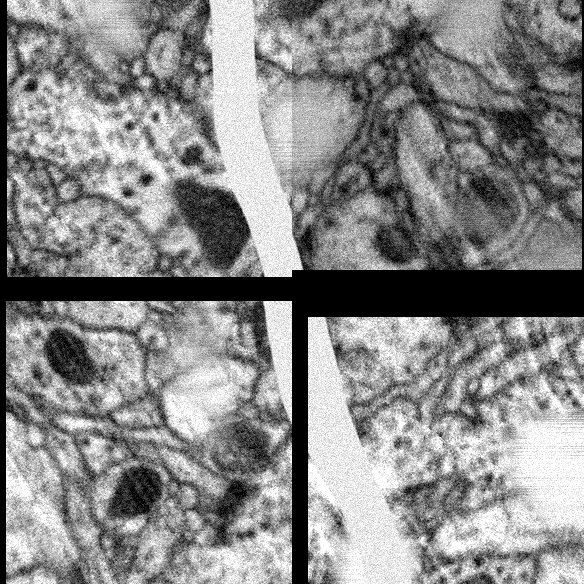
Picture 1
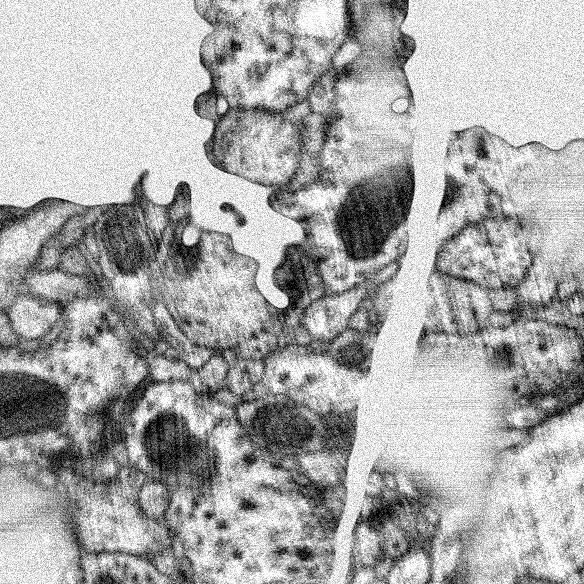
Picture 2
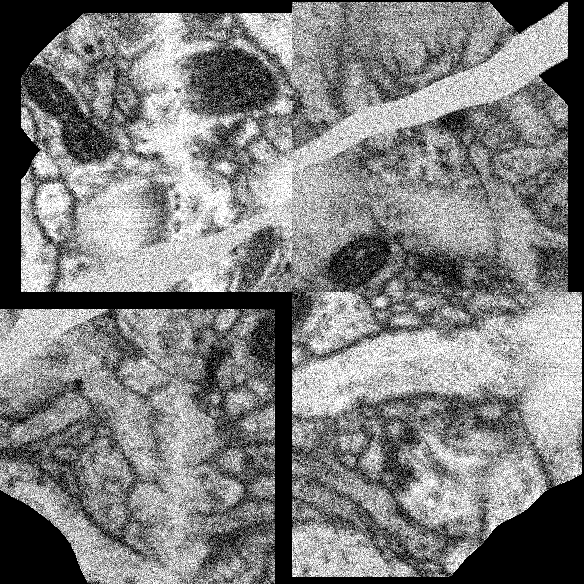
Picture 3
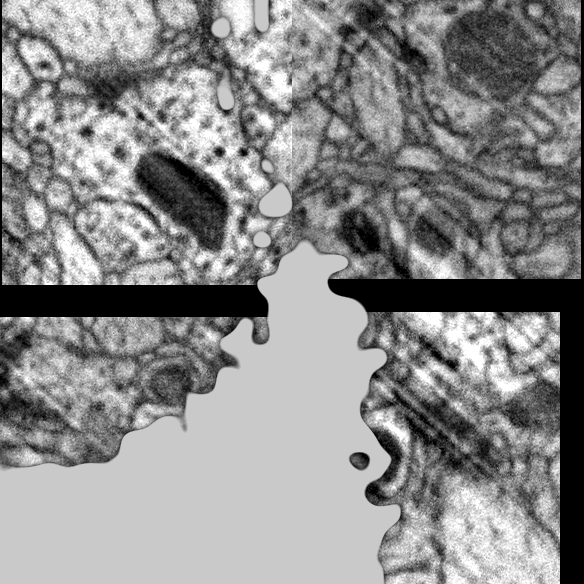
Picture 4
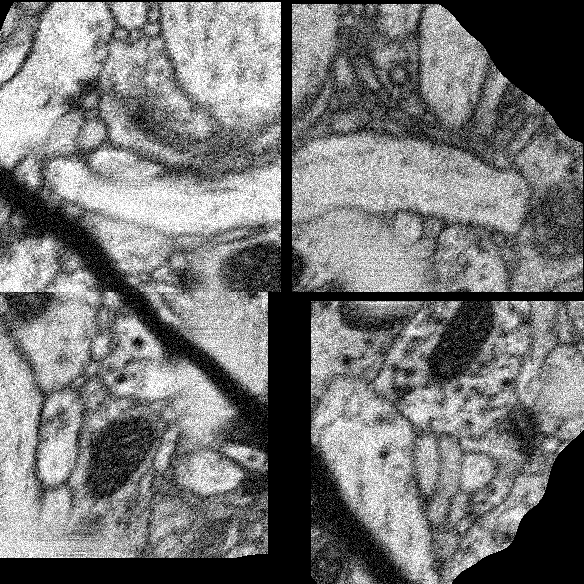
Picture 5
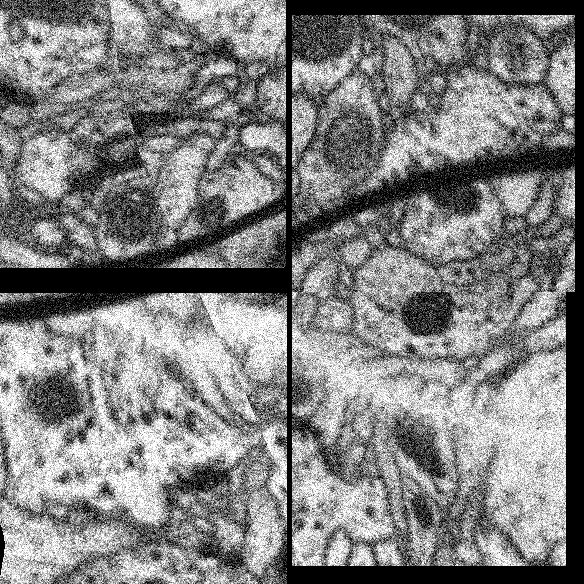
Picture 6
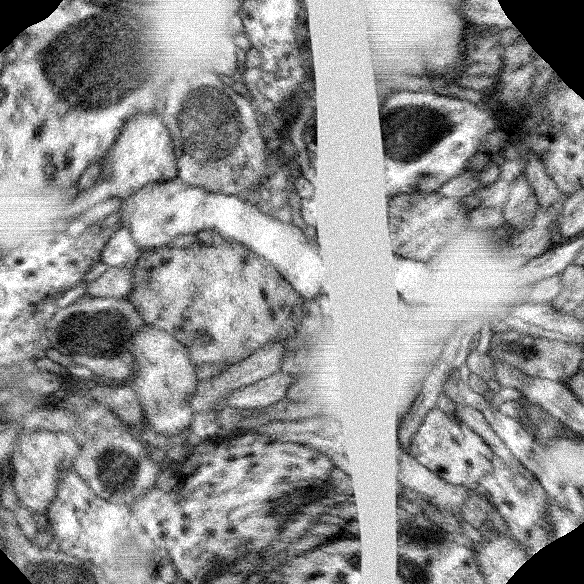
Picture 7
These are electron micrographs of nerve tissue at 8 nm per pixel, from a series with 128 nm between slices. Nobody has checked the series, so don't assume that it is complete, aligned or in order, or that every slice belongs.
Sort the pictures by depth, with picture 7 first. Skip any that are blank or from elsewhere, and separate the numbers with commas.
7, 6, 1, 2, 4, 3, 5

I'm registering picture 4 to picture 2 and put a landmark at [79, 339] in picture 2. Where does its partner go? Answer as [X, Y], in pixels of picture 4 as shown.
[478, 350]

